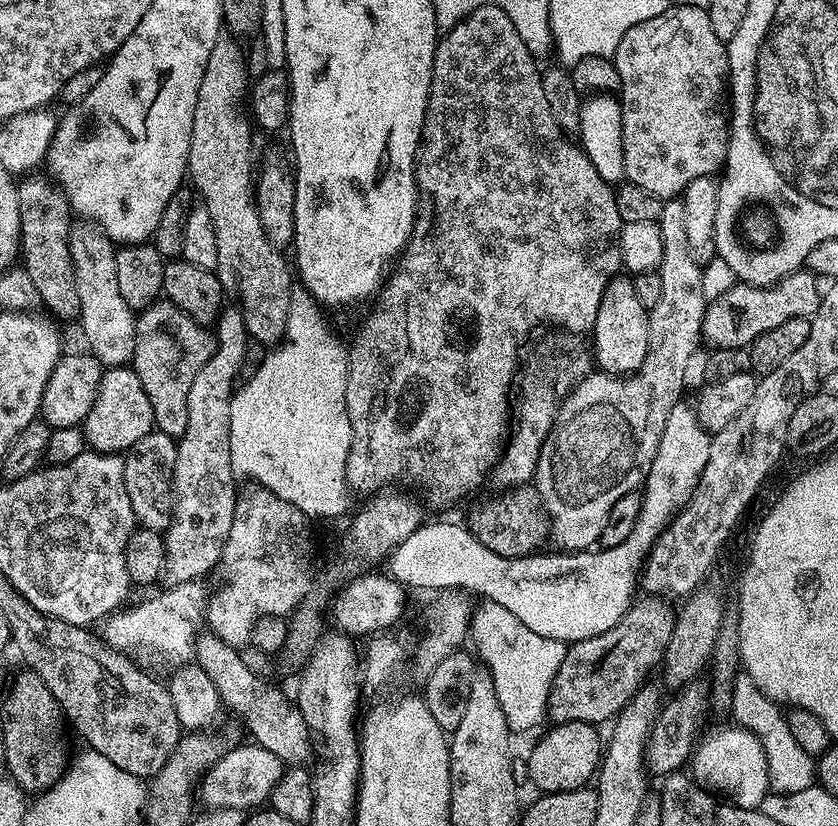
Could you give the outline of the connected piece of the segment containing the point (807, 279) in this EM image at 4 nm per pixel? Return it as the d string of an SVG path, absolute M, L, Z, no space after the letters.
M807 270L791 272L785 280L779 280L768 288L756 288L752 284L736 283L726 294L711 301L704 311L705 341L712 348L748 348L766 330L774 330L790 318L811 318L818 310L822 295L821 281Z

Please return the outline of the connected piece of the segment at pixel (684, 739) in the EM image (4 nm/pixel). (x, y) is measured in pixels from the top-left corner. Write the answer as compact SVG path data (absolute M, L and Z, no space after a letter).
M704 678L692 680L679 688L673 696L676 696L673 700L663 701L660 713L652 721L652 735L648 737L646 767L649 773L657 778L671 776L691 761L698 737L701 735L700 723L704 720L704 707L707 709L710 704L709 681Z

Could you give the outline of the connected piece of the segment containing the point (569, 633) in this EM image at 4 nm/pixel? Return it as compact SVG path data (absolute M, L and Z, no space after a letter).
M677 402L670 410L670 418L666 418L666 430L662 430L662 442L658 442L658 454L654 458L654 462L648 471L646 481L646 489L642 495L642 514L638 518L638 522L634 522L634 530L630 530L630 534L626 538L626 542L622 542L613 548L604 548L597 550L585 550L583 552L562 552L559 550L553 551L553 556L544 556L545 554L533 554L531 556L519 556L517 560L508 560L502 554L494 554L494 550L490 550L486 546L482 546L482 542L478 542L478 538L474 535L471 528L460 524L428 524L429 522L421 523L418 530L414 530L414 534L410 534L410 538L406 538L406 542L399 544L392 555L386 561L387 575L394 577L399 584L412 588L436 588L432 590L459 590L465 594L473 594L474 592L485 601L491 602L497 608L505 608L510 610L510 614L514 614L518 618L518 622L530 626L530 630L534 630L534 634L542 634L542 638L554 638L560 640L566 646L571 646L582 642L586 638L594 638L598 634L602 634L606 630L610 630L610 626L614 626L620 619L627 614L628 609L634 603L635 592L638 592L638 581L640 573L644 566L644 561L648 558L648 551L654 546L656 541L663 532L666 531L672 519L678 515L688 505L688 500L694 494L696 487L692 485L692 415L696 413L695 407L691 403Z

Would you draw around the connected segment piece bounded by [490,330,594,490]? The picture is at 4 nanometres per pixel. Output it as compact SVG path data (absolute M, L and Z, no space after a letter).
M548 330L532 348L528 361L523 361L518 376L520 397L514 400L514 427L504 444L500 459L490 469L490 480L500 490L511 490L529 483L535 477L538 454L542 442L548 436L560 407L568 395L584 381L594 368L594 356L589 345L579 335L563 330Z

